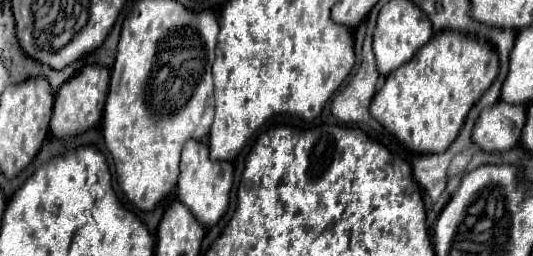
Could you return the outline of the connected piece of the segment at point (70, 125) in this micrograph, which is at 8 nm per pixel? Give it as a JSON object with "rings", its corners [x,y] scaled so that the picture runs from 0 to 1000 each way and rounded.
{"rings":[[[189,254],[156,262],[148,293],[129,309],[107,355],[103,410],[99,410],[99,457],[96,457],[96,520],[114,543],[114,535],[156,520],[156,512],[171,504],[174,488],[182,488],[193,457],[201,348],[205,348],[205,270],[201,262],[189,262]]]}

